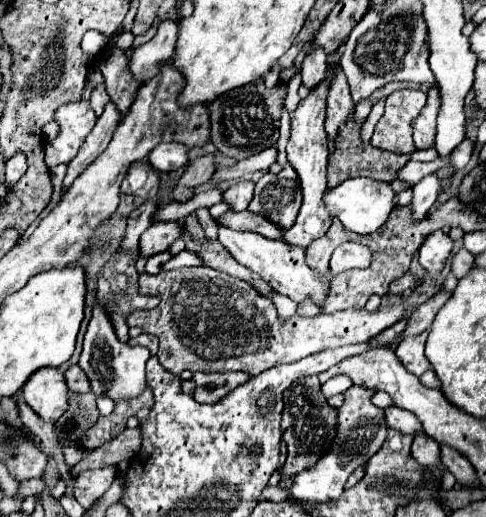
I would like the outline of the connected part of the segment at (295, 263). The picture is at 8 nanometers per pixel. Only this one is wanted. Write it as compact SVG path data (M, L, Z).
M219 224L219 242L233 254L233 258L237 262L241 262L243 266L257 272L279 294L285 294L295 302L301 302L307 296L311 296L315 304L321 304L325 300L327 278L321 280L319 276L315 276L315 272L309 270L309 266L305 264L305 250L303 248L289 246L289 242L285 242L285 240L261 238L261 236L247 232L247 230L229 230L229 226L221 226L221 224Z

